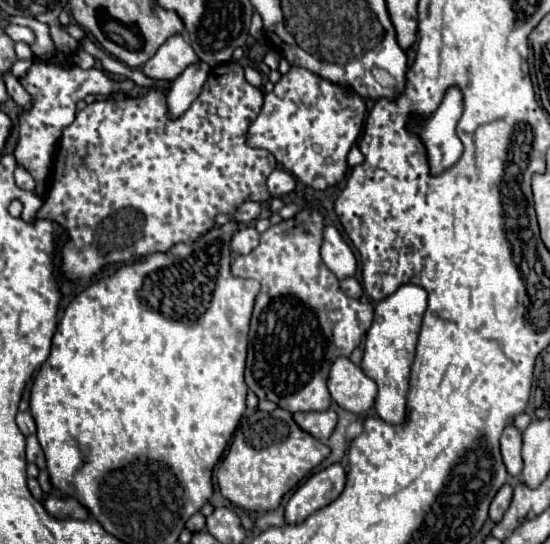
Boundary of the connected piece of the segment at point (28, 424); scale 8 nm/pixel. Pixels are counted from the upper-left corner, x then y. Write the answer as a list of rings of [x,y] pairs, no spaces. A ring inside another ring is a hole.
[[[18,412],[18,416],[16,416],[16,424],[18,424],[18,428],[20,428],[20,432],[22,432],[24,436],[30,436],[30,434],[36,432],[34,418],[32,418],[28,412]]]

